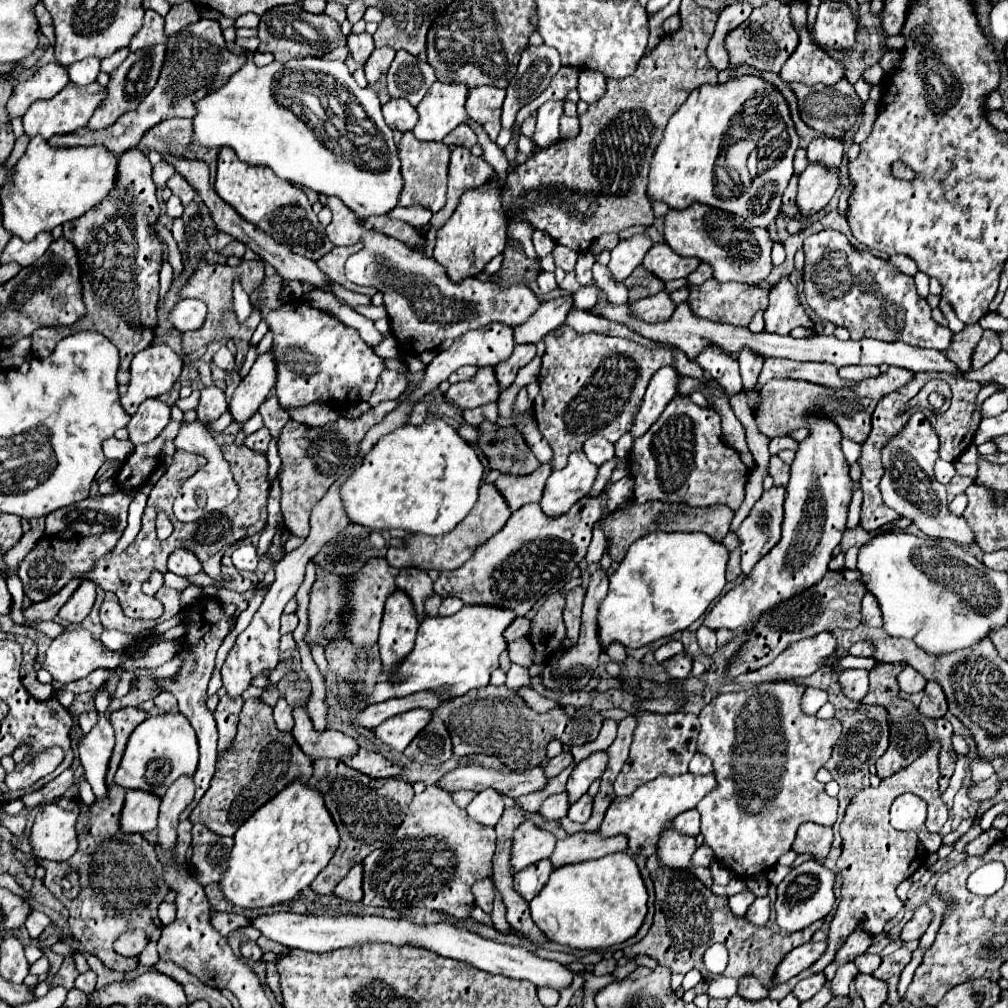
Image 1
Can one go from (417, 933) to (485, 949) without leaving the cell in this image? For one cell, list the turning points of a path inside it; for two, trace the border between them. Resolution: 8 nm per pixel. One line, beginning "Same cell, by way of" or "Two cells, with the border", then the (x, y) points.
Same cell, by way of (451, 942)

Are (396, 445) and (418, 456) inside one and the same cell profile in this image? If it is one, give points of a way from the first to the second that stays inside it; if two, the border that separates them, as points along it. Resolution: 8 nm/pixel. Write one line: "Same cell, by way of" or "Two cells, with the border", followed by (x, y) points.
Same cell, by way of (407, 453)

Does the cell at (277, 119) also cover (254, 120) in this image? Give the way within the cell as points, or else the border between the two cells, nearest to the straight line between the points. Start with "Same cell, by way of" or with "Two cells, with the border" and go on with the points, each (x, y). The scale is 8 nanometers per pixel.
Same cell, by way of (265, 119)

